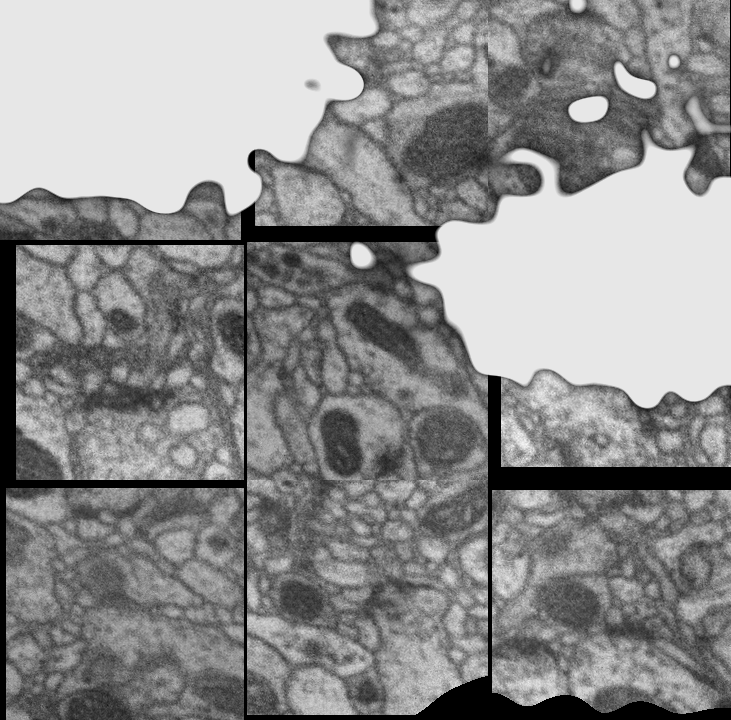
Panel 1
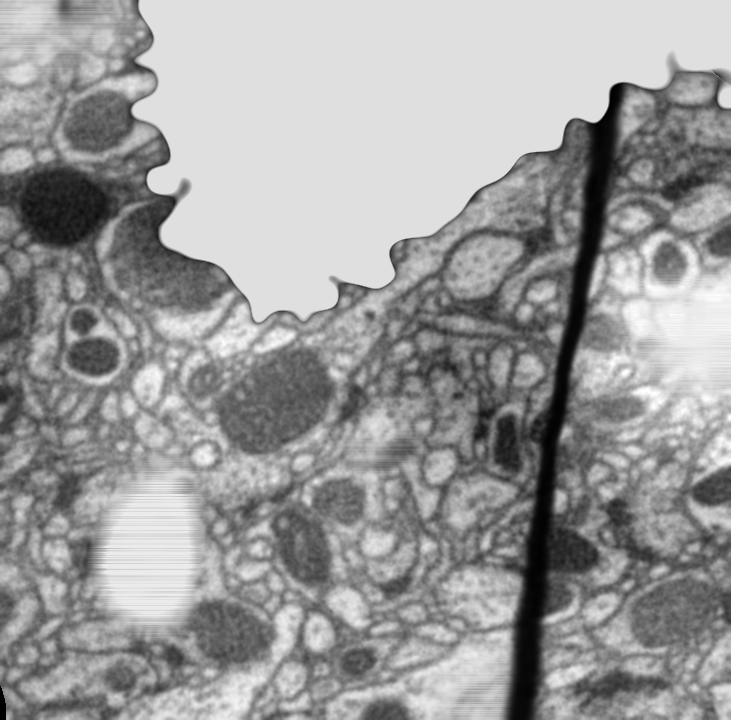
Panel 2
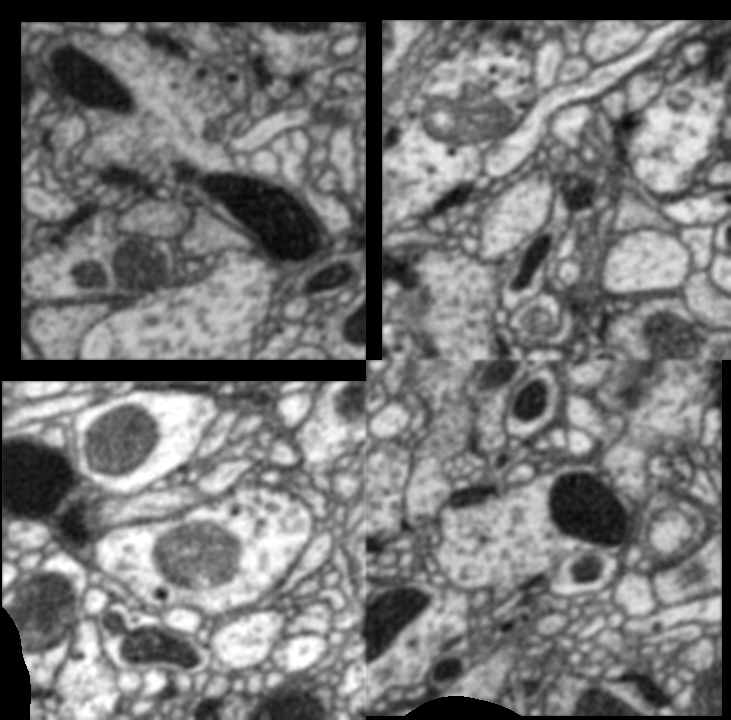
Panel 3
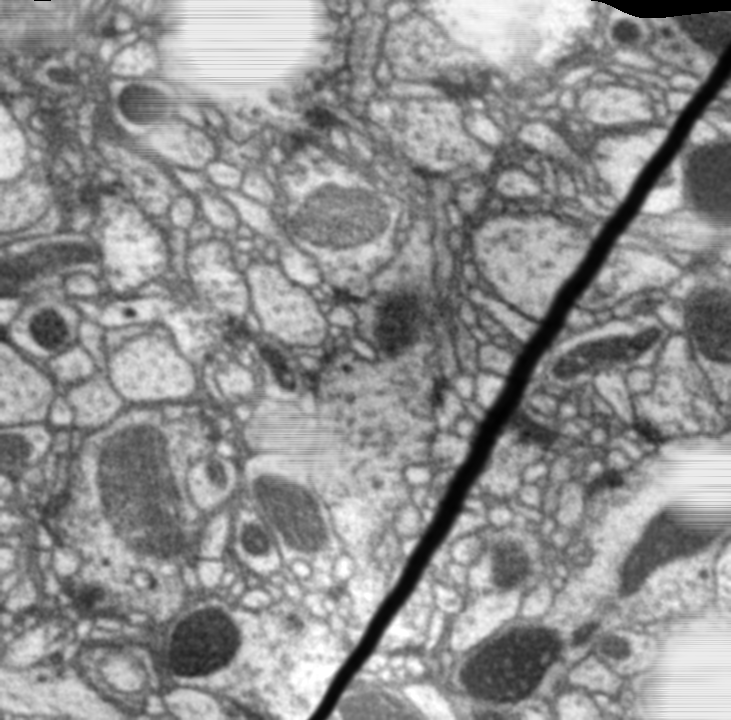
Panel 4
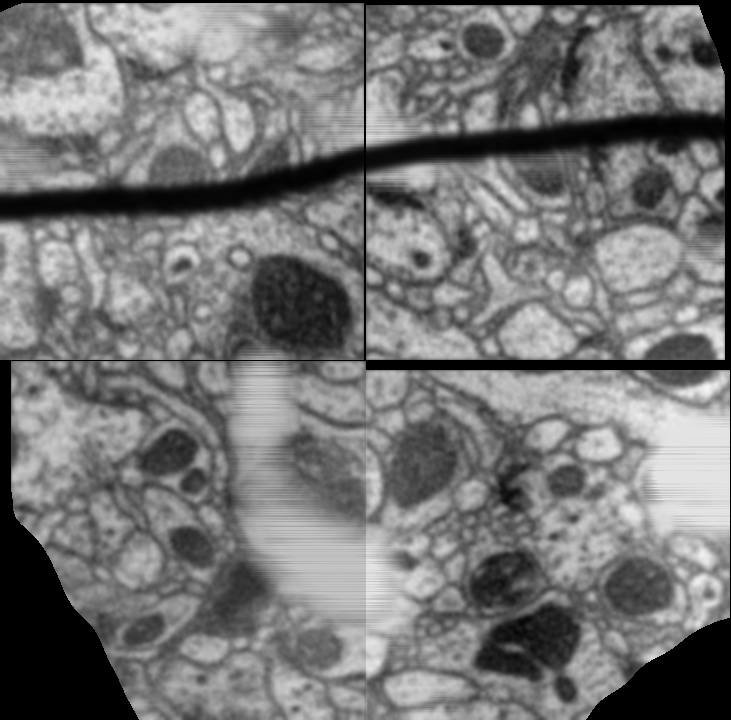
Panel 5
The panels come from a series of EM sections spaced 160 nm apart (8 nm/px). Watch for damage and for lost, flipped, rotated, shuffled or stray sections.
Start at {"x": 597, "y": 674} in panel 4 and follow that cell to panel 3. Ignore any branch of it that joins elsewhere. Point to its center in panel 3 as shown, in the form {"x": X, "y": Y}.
{"x": 207, "y": 234}

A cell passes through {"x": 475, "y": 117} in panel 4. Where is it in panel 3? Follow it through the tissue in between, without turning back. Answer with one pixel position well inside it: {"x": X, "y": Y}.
{"x": 291, "y": 410}

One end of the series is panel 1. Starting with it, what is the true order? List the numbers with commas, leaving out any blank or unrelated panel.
1, 5, 2, 3, 4

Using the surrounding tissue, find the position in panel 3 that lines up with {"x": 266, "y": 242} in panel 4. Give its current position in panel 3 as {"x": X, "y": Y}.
{"x": 536, "y": 138}

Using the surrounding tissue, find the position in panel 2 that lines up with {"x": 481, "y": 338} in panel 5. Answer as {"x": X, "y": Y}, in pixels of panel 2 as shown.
{"x": 429, "y": 300}

